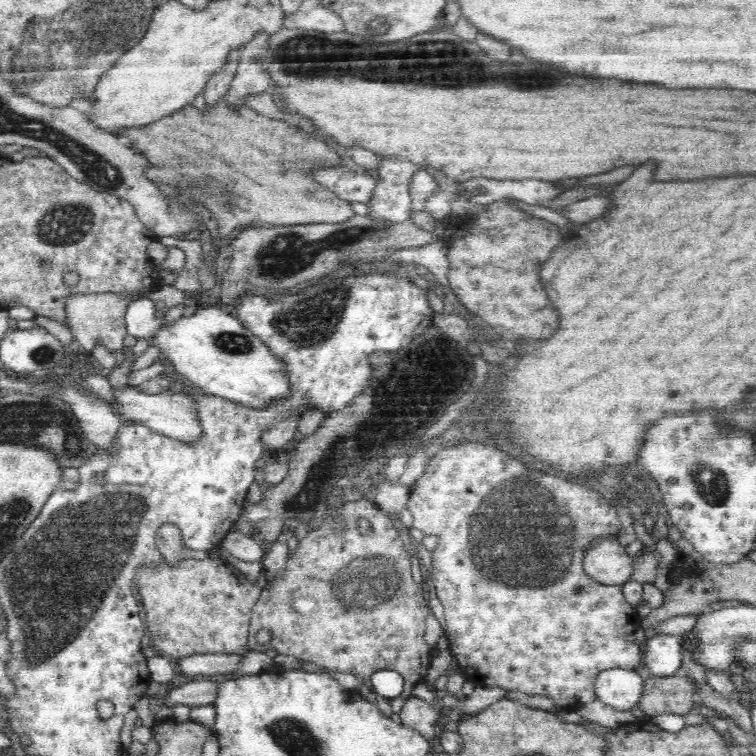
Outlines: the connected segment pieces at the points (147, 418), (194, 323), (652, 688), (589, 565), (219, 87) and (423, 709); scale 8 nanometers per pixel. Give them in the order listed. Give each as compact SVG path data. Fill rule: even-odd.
M125 386L123 388L113 388L116 397L116 407L114 413L118 416L122 413L123 419L133 423L140 423L151 428L158 434L186 444L195 444L202 437L202 425L197 412L195 398L182 392L168 392L164 390L161 394L143 394L136 387Z
M138 298L127 304L125 324L130 336L149 340L160 348L160 357L172 363L174 369L204 393L231 401L244 407L269 408L286 399L292 392L289 373L282 357L274 355L270 347L254 335L236 318L221 307L198 309L189 317L165 323L164 316L156 317L152 299Z
M652 675L644 681L638 707L651 718L660 714L686 715L694 708L694 696L698 696L694 679Z
M602 540L593 543L585 551L582 567L590 578L605 585L624 585L634 572L634 562L615 540Z
M235 49L232 53L226 56L226 64L220 70L214 72L206 82L205 89L203 90L205 104L207 108L216 106L216 102L220 102L230 88L234 75L237 73L237 66L241 58L240 49Z
M411 695L404 702L399 715L401 724L418 730L422 737L431 739L436 736L434 724L436 720L439 720L439 712L436 712L436 709L430 703L426 703L424 699Z

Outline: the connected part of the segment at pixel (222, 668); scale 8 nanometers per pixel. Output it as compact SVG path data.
M193 655L173 660L177 670L188 676L201 676L212 678L217 674L228 674L236 672L240 668L244 658L238 655Z

